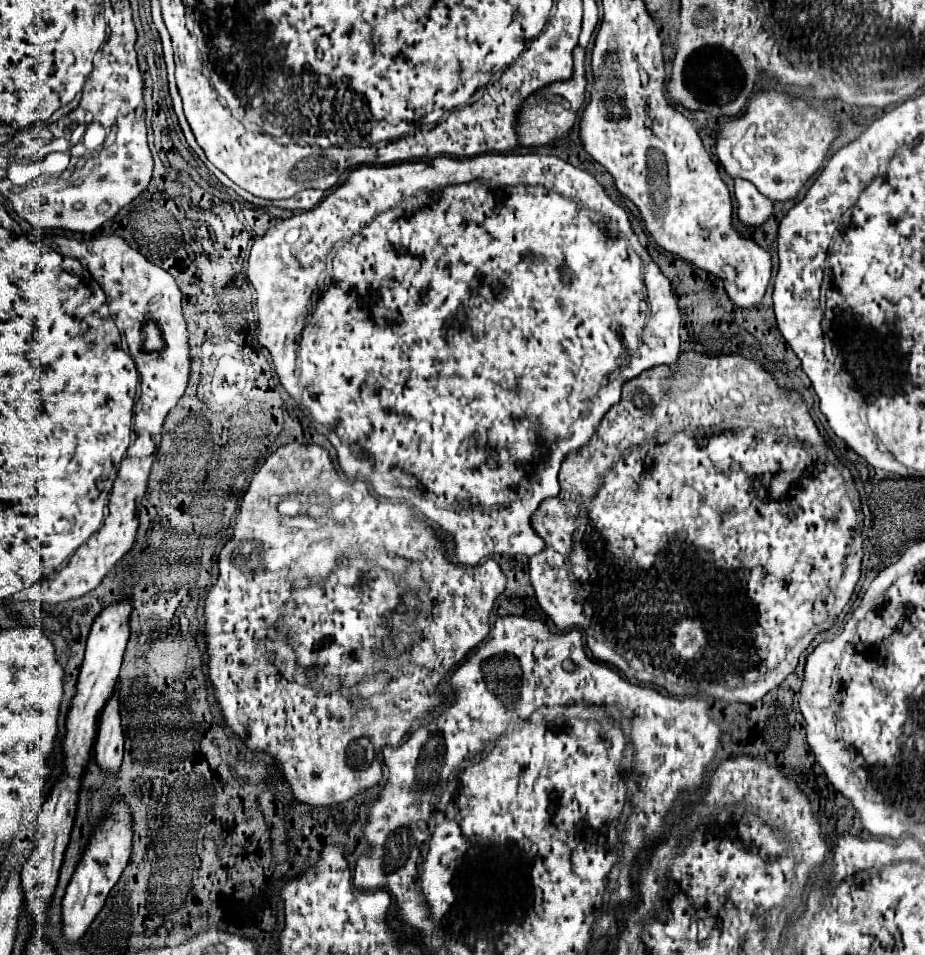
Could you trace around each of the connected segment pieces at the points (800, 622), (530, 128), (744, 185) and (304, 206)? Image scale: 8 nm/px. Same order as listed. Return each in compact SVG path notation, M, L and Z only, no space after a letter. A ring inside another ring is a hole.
M687 351L679 355L675 365L657 365L643 371L639 377L629 379L623 385L621 401L607 411L591 441L563 459L559 485L559 495L545 499L531 517L531 527L545 541L545 549L529 559L529 575L537 603L557 629L581 629L595 659L611 663L631 681L653 683L667 689L671 695L705 693L719 701L747 705L763 699L795 671L799 655L811 645L815 635L833 627L861 577L863 511L855 481L849 469L839 463L837 455L819 435L807 413L803 395L779 387L775 377L755 359L745 359L741 355L707 357L697 351Z
M577 45L573 49L573 75L571 75L571 79L555 81L555 83L543 87L541 91L537 91L535 95L529 95L523 101L523 107L519 111L519 119L517 119L517 125L515 125L515 133L519 135L521 145L525 145L525 147L545 145L553 139L565 137L571 131L571 127L577 119L577 111L579 111L579 107L583 105L583 99L585 99L587 79L585 79L583 61L585 61L585 51L583 51L583 47Z
M735 181L735 197L737 197L737 219L745 227L761 227L773 215L773 203L763 199L749 181Z
M307 189L307 191L301 191L299 195L291 197L291 199L267 201L267 205L275 205L275 207L281 207L281 209L291 209L291 211L307 211L307 209L315 207L321 199L323 199L323 191Z

